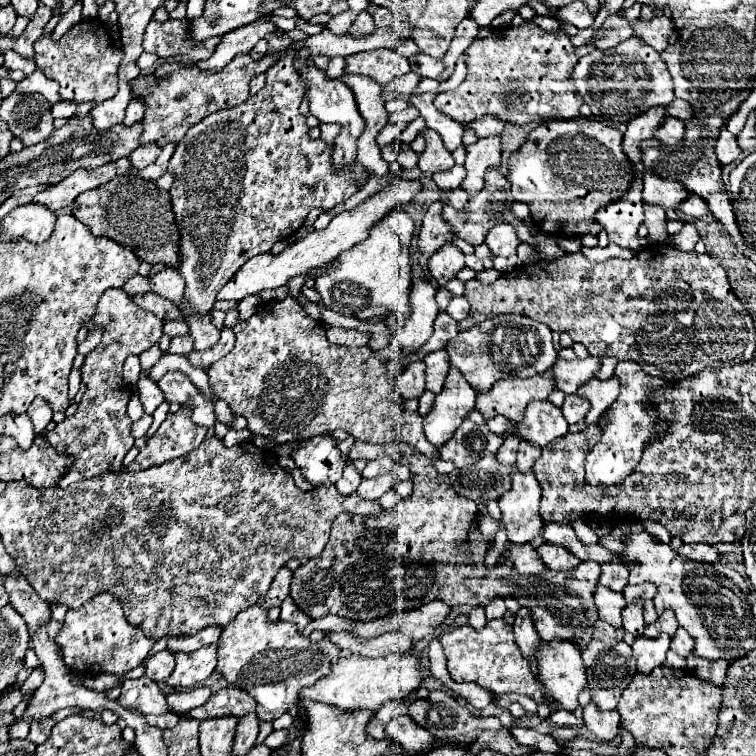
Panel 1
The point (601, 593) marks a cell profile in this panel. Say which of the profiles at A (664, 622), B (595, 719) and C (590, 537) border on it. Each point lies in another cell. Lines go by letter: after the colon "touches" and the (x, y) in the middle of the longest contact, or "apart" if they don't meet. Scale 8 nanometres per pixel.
A: apart
B: apart
C: apart

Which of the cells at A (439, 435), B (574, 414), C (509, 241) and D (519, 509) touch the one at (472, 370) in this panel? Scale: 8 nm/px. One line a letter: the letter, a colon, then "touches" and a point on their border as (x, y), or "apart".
A: touches (465, 378)
B: apart
C: apart
D: apart

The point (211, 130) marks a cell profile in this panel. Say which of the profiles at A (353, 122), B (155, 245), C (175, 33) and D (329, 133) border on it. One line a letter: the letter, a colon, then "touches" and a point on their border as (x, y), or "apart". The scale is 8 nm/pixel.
A: touches (334, 161)
B: touches (177, 227)
C: apart
D: touches (326, 142)

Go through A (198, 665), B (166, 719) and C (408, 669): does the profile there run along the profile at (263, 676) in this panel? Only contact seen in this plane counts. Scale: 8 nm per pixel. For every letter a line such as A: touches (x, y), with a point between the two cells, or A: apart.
A: touches (216, 655)
B: apart
C: touches (314, 683)

